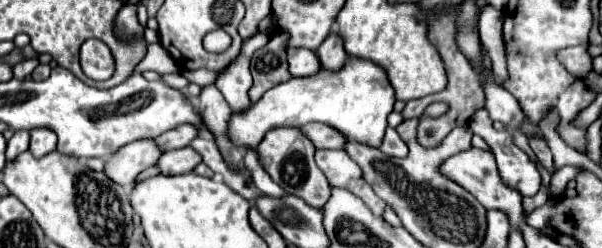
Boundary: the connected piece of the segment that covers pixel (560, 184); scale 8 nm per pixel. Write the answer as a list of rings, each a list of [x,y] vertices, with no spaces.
[[[564,166],[551,177],[550,190],[554,196],[559,196],[565,191],[567,183],[575,179],[578,174],[580,167],[575,166]]]

